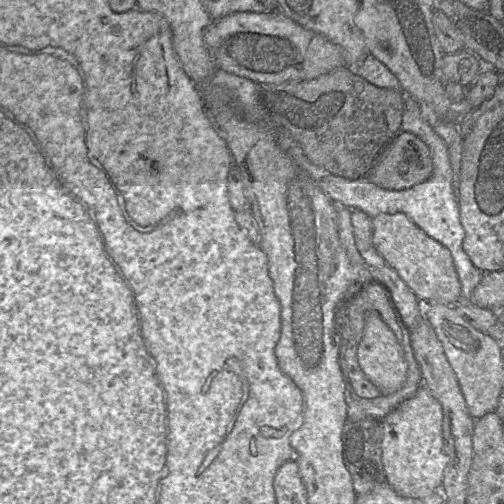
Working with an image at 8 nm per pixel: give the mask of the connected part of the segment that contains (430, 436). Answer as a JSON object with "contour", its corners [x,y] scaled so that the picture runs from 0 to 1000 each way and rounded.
{"contour":[[[837,762],[827,778],[802,794],[756,835],[756,893],[758,921],[766,956],[778,970],[800,986],[841,988],[875,972],[879,938],[887,921],[877,869],[877,806],[855,778]]]}

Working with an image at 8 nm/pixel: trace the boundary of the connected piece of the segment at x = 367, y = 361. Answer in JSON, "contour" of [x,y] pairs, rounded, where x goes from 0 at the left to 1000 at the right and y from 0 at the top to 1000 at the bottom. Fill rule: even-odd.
{"contour":[[[748,619],[724,623],[722,657],[710,685],[708,710],[716,734],[750,770],[756,784],[782,780],[800,766],[806,754],[808,726],[798,687]]]}

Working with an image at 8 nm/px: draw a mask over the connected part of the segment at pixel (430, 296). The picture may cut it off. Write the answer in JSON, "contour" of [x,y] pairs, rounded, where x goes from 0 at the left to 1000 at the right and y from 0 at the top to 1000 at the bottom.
{"contour":[[[752,425],[738,431],[740,484],[839,603],[903,605],[915,597],[915,563],[893,498],[851,470],[804,425]]]}

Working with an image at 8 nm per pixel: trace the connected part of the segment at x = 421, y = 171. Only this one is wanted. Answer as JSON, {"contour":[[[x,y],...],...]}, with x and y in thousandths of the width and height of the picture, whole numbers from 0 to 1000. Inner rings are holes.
{"contour":[[[794,260],[752,304],[724,349],[754,373],[802,377],[847,357],[857,339],[859,323],[849,290],[821,266]]]}

